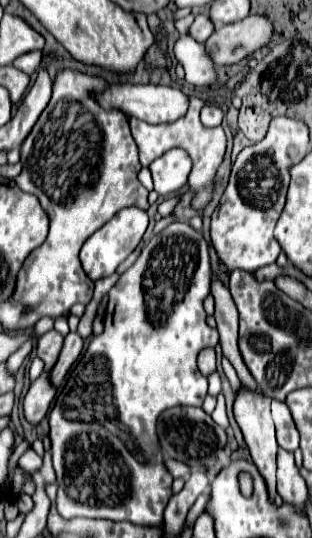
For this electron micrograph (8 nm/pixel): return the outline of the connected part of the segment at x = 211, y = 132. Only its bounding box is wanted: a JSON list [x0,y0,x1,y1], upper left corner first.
[130,99,226,207]

